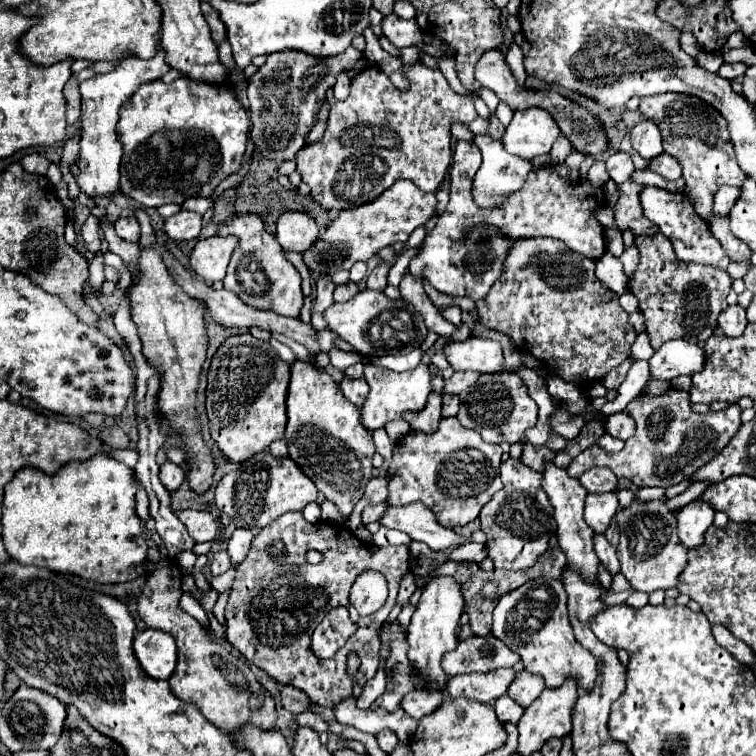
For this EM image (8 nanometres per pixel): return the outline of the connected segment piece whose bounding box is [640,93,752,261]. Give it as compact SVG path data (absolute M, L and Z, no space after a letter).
M658 93L650 97L642 97L640 111L642 115L646 115L646 119L654 121L660 127L664 151L682 165L682 177L686 181L684 193L692 201L698 215L708 221L710 231L718 235L718 241L722 243L730 259L734 261L750 259L752 251L746 247L746 243L742 243L732 235L728 227L728 219L726 217L718 219L710 211L714 191L718 191L722 183L738 187L742 179L746 179L746 173L740 171L736 163L734 151L728 139L728 131L726 131L726 121L722 119L722 115L718 115L718 111L714 111L714 107L710 107L702 99L696 99L696 97L692 99L690 95L680 95L680 93Z

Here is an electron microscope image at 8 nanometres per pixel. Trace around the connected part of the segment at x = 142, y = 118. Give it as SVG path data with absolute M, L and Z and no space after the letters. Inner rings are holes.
M178 77L172 83L150 81L138 87L132 99L122 105L116 125L124 147L120 163L120 189L142 207L160 207L164 203L182 203L188 197L210 197L210 191L228 175L242 167L250 119L230 83L206 83Z

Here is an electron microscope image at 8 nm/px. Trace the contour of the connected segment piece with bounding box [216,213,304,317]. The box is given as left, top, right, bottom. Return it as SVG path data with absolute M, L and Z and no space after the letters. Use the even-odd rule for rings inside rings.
M244 213L244 215L232 215L230 221L218 223L220 237L236 237L238 247L234 249L228 265L228 273L224 277L224 289L236 293L246 305L256 309L270 309L278 315L298 317L302 309L302 279L296 267L286 259L284 251L278 247L274 235L270 235L264 229L264 221L258 213Z

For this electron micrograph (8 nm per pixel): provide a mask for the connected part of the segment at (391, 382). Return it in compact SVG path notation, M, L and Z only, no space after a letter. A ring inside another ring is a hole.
M368 363L364 369L364 379L370 385L370 393L366 397L366 403L362 407L362 415L360 415L360 423L368 429L368 431L376 431L382 429L386 423L400 419L404 411L420 411L426 405L426 397L432 391L430 385L430 373L426 365L418 365L410 371L390 371L378 365Z

